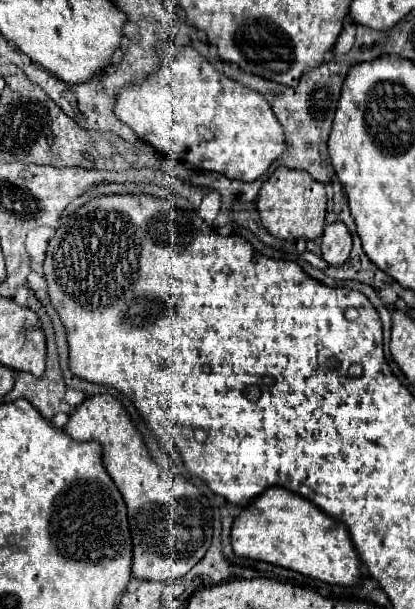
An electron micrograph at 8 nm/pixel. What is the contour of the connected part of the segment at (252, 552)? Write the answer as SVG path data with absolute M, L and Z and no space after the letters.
M271 486L241 508L239 516L233 518L231 548L237 556L283 566L327 584L353 586L361 576L361 562L347 528L319 510L313 502L281 486Z

